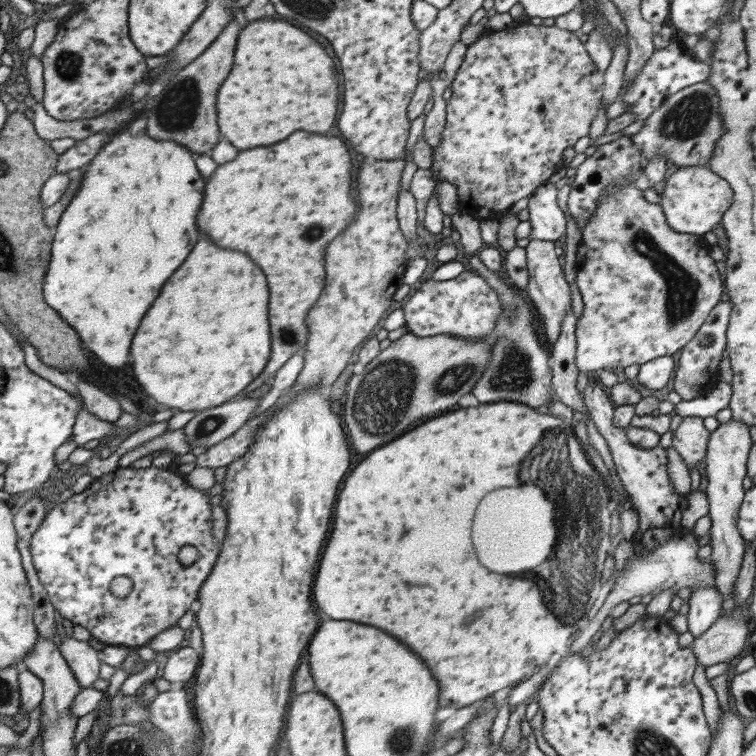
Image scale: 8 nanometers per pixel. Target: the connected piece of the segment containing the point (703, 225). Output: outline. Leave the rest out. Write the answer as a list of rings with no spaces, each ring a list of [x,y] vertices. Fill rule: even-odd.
[[[702,165],[679,167],[665,179],[660,202],[670,228],[676,232],[704,235],[721,224],[733,200],[733,190],[726,180]]]

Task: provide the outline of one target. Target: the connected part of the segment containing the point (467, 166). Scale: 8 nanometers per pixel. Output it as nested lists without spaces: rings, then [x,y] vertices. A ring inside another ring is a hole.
[[[530,22],[514,23],[504,30],[487,31],[474,43],[467,46],[463,62],[457,70],[452,82],[452,98],[447,101],[446,106],[446,127],[441,134],[440,148],[434,150],[431,170],[440,182],[449,182],[457,188],[458,200],[463,210],[477,220],[491,219],[504,216],[511,205],[526,196],[533,194],[534,190],[542,184],[546,184],[550,176],[563,165],[563,152],[567,148],[575,146],[576,141],[582,136],[590,134],[590,127],[599,106],[602,102],[604,87],[604,72],[598,70],[594,61],[590,58],[577,34],[562,30],[556,25],[532,25]]]

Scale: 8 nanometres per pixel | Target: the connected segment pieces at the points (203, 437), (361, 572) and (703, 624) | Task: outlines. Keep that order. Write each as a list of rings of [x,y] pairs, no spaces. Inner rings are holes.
[[[240,397],[197,412],[183,426],[185,441],[191,446],[214,446],[234,434],[247,422],[260,398]]]
[[[498,402],[498,404],[482,404],[482,406],[478,406],[478,408],[468,408],[468,410],[456,410],[456,412],[452,412],[452,414],[446,414],[446,416],[440,416],[440,418],[434,418],[434,420],[430,420],[430,422],[426,422],[426,424],[422,424],[422,426],[418,426],[418,428],[416,428],[416,430],[412,430],[412,432],[408,432],[408,434],[406,434],[406,436],[400,436],[400,438],[398,438],[398,440],[394,440],[394,442],[392,442],[392,444],[390,444],[390,446],[388,446],[388,444],[386,444],[386,446],[382,446],[382,448],[376,448],[376,450],[374,450],[374,452],[370,452],[370,454],[368,454],[368,456],[366,456],[366,458],[364,458],[364,460],[362,460],[362,462],[360,462],[360,464],[358,464],[358,466],[356,466],[356,468],[354,468],[354,470],[352,470],[352,472],[350,472],[350,476],[346,476],[346,480],[344,480],[344,486],[342,486],[342,490],[346,490],[346,492],[340,492],[340,494],[338,494],[338,500],[336,500],[336,508],[334,508],[334,522],[332,522],[332,532],[330,532],[330,538],[328,538],[328,542],[326,542],[326,546],[324,546],[324,552],[322,552],[322,560],[320,560],[320,566],[318,566],[318,574],[316,574],[316,580],[314,580],[314,600],[316,600],[316,604],[318,604],[318,608],[320,608],[320,610],[322,610],[322,612],[326,612],[326,614],[328,614],[328,616],[330,616],[330,618],[332,618],[332,620],[352,620],[352,622],[360,622],[360,624],[370,624],[370,626],[376,626],[376,628],[380,628],[380,630],[386,630],[386,632],[388,632],[388,634],[392,634],[392,636],[394,636],[394,638],[398,638],[398,640],[400,640],[400,642],[404,642],[404,644],[406,644],[406,646],[408,646],[408,648],[410,648],[410,650],[412,650],[412,652],[416,652],[416,654],[418,654],[418,656],[420,656],[420,658],[422,658],[422,660],[424,660],[424,664],[426,664],[426,666],[428,666],[428,668],[430,668],[430,672],[432,672],[432,676],[434,676],[434,678],[436,678],[436,680],[438,680],[438,684],[440,684],[440,696],[438,696],[438,704],[440,704],[440,708],[444,708],[444,706],[450,706],[450,708],[457,708],[457,709],[461,709],[461,708],[464,708],[464,707],[466,707],[466,706],[469,706],[469,705],[473,705],[473,704],[479,704],[479,703],[480,703],[480,702],[482,702],[482,701],[483,701],[483,700],[484,700],[484,699],[486,699],[486,698],[488,698],[488,696],[490,696],[490,694],[494,694],[494,692],[496,692],[496,690],[502,690],[502,688],[506,688],[506,686],[512,686],[512,687],[514,687],[514,684],[518,684],[518,683],[521,683],[521,682],[522,682],[522,680],[526,680],[526,678],[528,678],[528,676],[532,676],[532,674],[534,674],[534,672],[532,672],[532,670],[534,670],[534,668],[536,668],[536,666],[538,666],[538,664],[544,664],[544,662],[547,662],[547,660],[548,660],[548,659],[549,659],[549,658],[550,658],[550,656],[552,656],[552,654],[556,654],[556,652],[558,652],[558,653],[560,653],[560,654],[561,654],[561,655],[563,655],[563,654],[566,654],[566,652],[568,652],[568,650],[569,650],[569,647],[570,647],[570,645],[571,645],[571,644],[574,644],[574,642],[576,642],[576,639],[577,639],[577,638],[578,638],[578,637],[579,637],[579,635],[580,635],[580,634],[581,634],[581,631],[583,631],[583,630],[585,630],[585,628],[586,628],[586,627],[588,627],[588,626],[589,626],[589,622],[590,622],[590,621],[591,621],[591,620],[594,620],[594,617],[595,617],[595,614],[596,614],[596,613],[597,613],[597,611],[598,611],[598,610],[599,610],[599,608],[600,608],[600,607],[601,607],[601,605],[602,605],[602,604],[603,604],[603,602],[604,602],[604,601],[606,601],[606,578],[602,578],[602,572],[600,572],[600,578],[598,578],[598,572],[592,572],[592,566],[590,566],[590,562],[592,562],[592,558],[604,558],[604,554],[598,554],[598,552],[596,552],[596,550],[598,550],[598,548],[596,548],[596,546],[598,546],[598,544],[600,544],[600,536],[598,536],[598,534],[596,534],[596,530],[600,530],[600,532],[602,532],[602,528],[606,528],[606,542],[607,542],[607,540],[608,540],[608,539],[609,539],[609,537],[608,537],[608,534],[609,534],[609,531],[608,531],[608,523],[607,523],[607,522],[602,522],[602,524],[604,524],[604,526],[602,526],[602,524],[598,524],[598,520],[596,520],[596,512],[599,512],[599,510],[600,510],[600,506],[602,506],[602,504],[606,504],[606,502],[608,502],[608,499],[610,499],[610,496],[609,496],[609,493],[610,493],[610,492],[609,492],[609,489],[608,489],[608,486],[607,486],[607,484],[606,484],[606,483],[605,483],[605,481],[604,481],[604,480],[603,480],[603,477],[602,477],[602,476],[601,476],[601,475],[600,475],[600,473],[599,473],[599,472],[598,472],[598,471],[597,471],[597,470],[595,470],[595,468],[594,468],[594,466],[593,466],[593,465],[592,465],[592,463],[591,463],[591,461],[590,461],[590,459],[589,459],[589,457],[588,457],[588,455],[587,455],[587,453],[586,453],[586,451],[585,451],[585,449],[584,449],[584,448],[583,448],[583,446],[582,446],[582,443],[581,443],[581,442],[580,442],[580,440],[579,440],[579,439],[578,439],[578,438],[577,438],[577,436],[576,436],[576,435],[575,435],[575,432],[574,432],[574,429],[573,429],[573,428],[571,428],[571,425],[570,425],[570,424],[568,424],[568,423],[567,423],[567,422],[566,422],[566,421],[565,421],[565,422],[564,422],[564,418],[563,418],[563,419],[560,419],[560,418],[558,418],[558,416],[555,416],[555,415],[553,415],[553,414],[550,414],[550,412],[548,412],[548,414],[538,414],[538,412],[536,412],[536,410],[534,410],[534,408],[528,408],[528,406],[524,406],[524,404],[510,404],[510,402]],[[504,486],[512,486],[512,488],[530,488],[530,486],[536,486],[536,488],[538,488],[538,490],[550,490],[550,492],[548,492],[548,494],[550,494],[550,496],[546,496],[546,502],[548,502],[548,528],[550,528],[550,546],[548,546],[548,548],[546,548],[546,550],[544,550],[544,548],[542,548],[542,550],[538,550],[538,552],[530,552],[530,558],[528,558],[528,554],[526,554],[526,552],[524,552],[524,556],[526,556],[526,558],[524,558],[524,560],[526,560],[526,562],[532,562],[532,566],[528,566],[528,564],[524,564],[524,562],[518,562],[518,564],[514,564],[514,568],[508,568],[508,564],[506,564],[506,566],[504,566],[504,568],[498,568],[498,570],[510,570],[510,574],[520,574],[520,580],[518,580],[518,578],[508,578],[508,576],[504,576],[504,574],[494,574],[494,572],[488,572],[488,570],[486,570],[486,568],[484,568],[484,566],[482,566],[482,564],[480,564],[480,562],[478,562],[478,558],[476,558],[476,552],[474,552],[474,546],[472,546],[472,538],[470,538],[470,534],[472,534],[472,518],[474,518],[474,512],[476,512],[476,506],[478,506],[478,502],[480,502],[480,500],[482,500],[482,498],[484,498],[484,496],[486,496],[486,494],[488,494],[488,492],[492,492],[492,490],[496,490],[496,488],[504,488]],[[560,544],[562,544],[562,548],[564,548],[564,546],[566,546],[566,550],[564,550],[564,554],[562,554],[562,560],[564,560],[564,562],[588,562],[588,570],[580,570],[580,578],[572,578],[572,580],[580,580],[580,584],[594,584],[594,578],[598,578],[598,582],[600,582],[600,592],[598,592],[598,596],[596,596],[596,600],[594,600],[594,604],[592,604],[592,608],[590,608],[590,610],[588,610],[588,612],[586,612],[586,614],[584,614],[584,616],[582,616],[582,620],[578,620],[578,622],[576,622],[576,624],[572,624],[572,626],[568,626],[568,624],[564,624],[564,622],[558,622],[558,618],[556,618],[556,616],[554,616],[554,614],[552,614],[552,612],[550,612],[550,606],[546,606],[546,602],[544,602],[544,592],[542,592],[542,588],[540,588],[540,586],[538,586],[538,584],[536,584],[536,582],[534,582],[534,580],[532,580],[532,578],[526,578],[526,572],[528,572],[528,568],[544,568],[544,572],[542,572],[542,570],[538,570],[538,572],[534,572],[534,574],[536,574],[536,576],[550,576],[550,574],[548,574],[548,572],[550,572],[550,570],[554,570],[554,568],[558,568],[558,572],[560,572],[560,574],[558,574],[558,576],[572,576],[572,566],[564,566],[564,562],[562,562],[562,564],[560,564],[560,566],[556,566],[556,562],[554,562],[554,560],[556,560],[556,558],[554,558],[554,556],[556,556],[556,550],[558,550],[558,548],[560,548]]]
[[[698,588],[692,591],[692,596],[687,602],[688,631],[694,638],[700,638],[721,616],[724,599],[716,589]]]

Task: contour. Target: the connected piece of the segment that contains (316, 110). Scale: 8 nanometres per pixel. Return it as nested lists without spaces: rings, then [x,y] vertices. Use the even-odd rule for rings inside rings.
[[[280,20],[250,22],[238,36],[234,66],[218,90],[218,126],[240,150],[276,144],[296,130],[324,134],[338,114],[338,68],[306,32]]]

